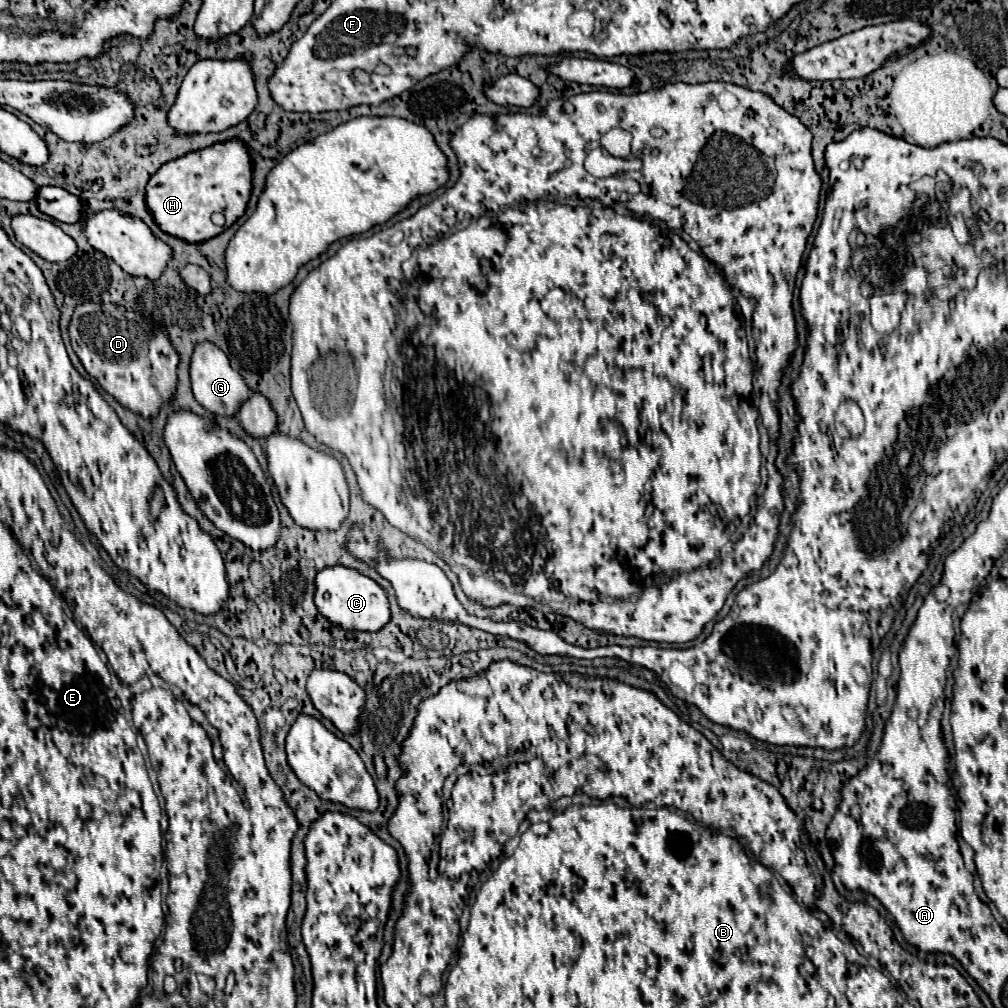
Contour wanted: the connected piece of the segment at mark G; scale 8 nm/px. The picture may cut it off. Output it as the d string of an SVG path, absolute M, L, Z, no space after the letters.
M200 343L194 353L192 353L192 359L190 359L190 383L192 383L192 393L196 397L196 401L212 411L214 415L236 415L240 403L244 399L248 399L250 395L250 389L246 387L244 379L240 377L240 373L236 373L232 367L230 367L230 361L228 357L212 343Z

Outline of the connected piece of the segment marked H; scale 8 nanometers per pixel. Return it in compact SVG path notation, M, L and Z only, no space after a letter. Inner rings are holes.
M232 139L164 163L164 167L160 167L160 171L156 171L148 181L144 203L160 231L188 243L202 243L220 235L244 215L252 191L250 177L252 167L248 149L242 141ZM212 213L222 213L226 217L226 225L216 227L210 221Z

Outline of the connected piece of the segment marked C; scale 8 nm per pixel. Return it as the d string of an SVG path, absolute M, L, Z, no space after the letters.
M334 565L316 573L316 609L324 615L332 625L342 627L344 631L378 631L390 619L390 605L384 589L374 583L370 577L360 575L354 569Z

